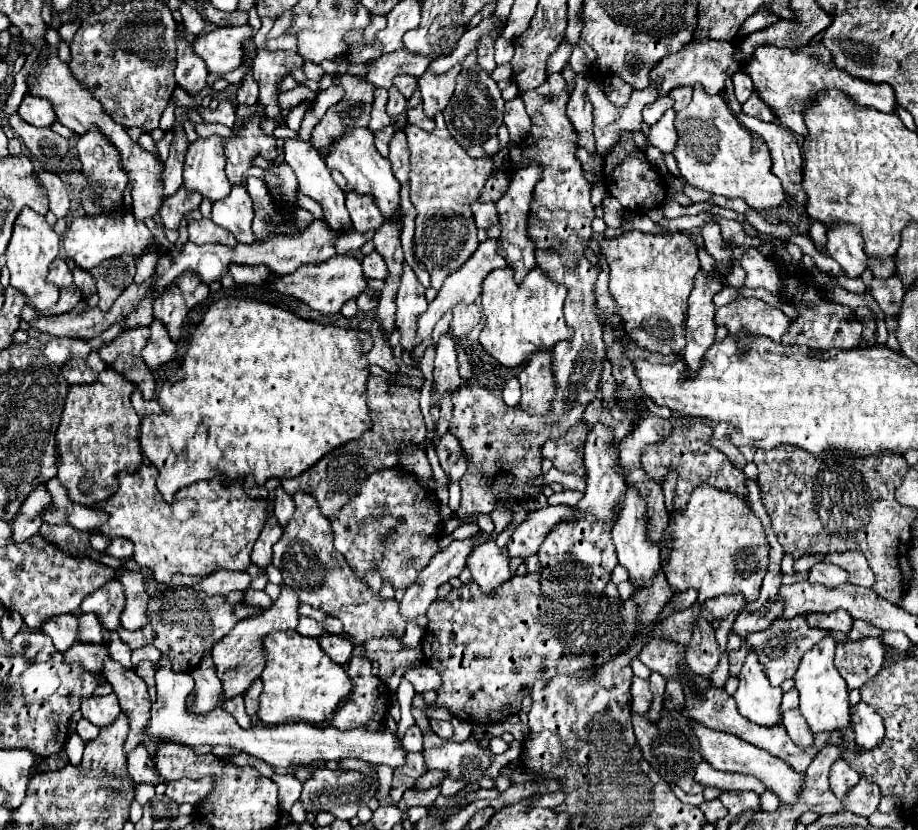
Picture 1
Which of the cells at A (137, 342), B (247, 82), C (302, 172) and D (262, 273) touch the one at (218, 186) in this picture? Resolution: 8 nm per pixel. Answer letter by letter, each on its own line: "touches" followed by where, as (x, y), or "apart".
A: apart
B: apart
C: apart
D: apart

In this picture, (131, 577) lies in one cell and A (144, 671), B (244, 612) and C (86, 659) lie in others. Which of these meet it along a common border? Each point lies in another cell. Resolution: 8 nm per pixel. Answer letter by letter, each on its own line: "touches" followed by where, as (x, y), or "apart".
A: apart
B: touches (147, 619)
C: apart

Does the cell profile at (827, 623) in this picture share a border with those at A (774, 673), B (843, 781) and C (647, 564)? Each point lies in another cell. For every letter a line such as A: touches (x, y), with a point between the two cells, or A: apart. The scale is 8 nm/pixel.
A: touches (813, 626)
B: apart
C: apart

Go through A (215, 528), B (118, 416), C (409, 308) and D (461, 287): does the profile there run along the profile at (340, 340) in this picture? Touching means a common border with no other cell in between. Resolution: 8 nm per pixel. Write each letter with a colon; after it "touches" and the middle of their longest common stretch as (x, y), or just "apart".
A: touches (158, 489)
B: touches (138, 438)
C: apart
D: apart

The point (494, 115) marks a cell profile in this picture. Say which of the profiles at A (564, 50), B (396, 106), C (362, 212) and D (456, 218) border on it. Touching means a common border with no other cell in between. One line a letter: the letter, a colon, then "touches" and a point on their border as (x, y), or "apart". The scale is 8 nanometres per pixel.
A: apart
B: apart
C: apart
D: touches (450, 132)

